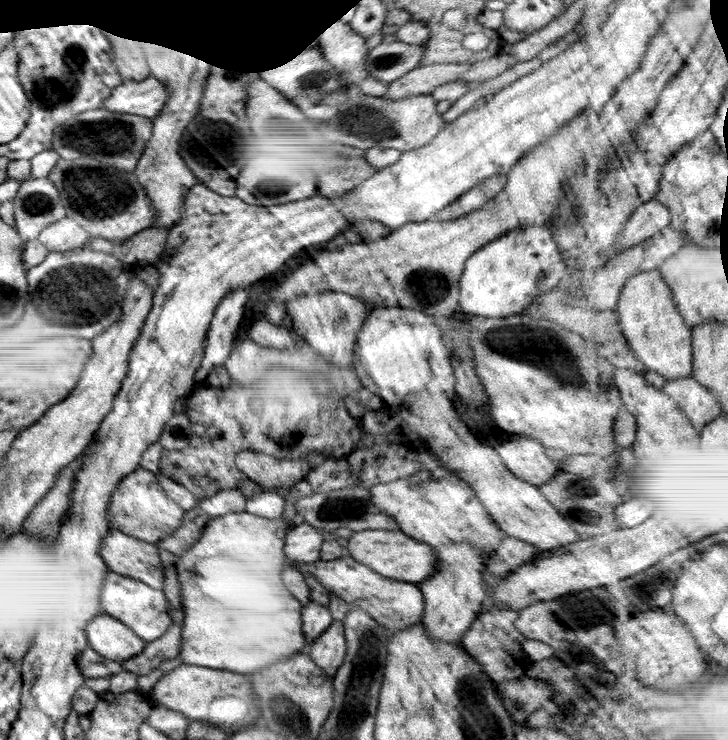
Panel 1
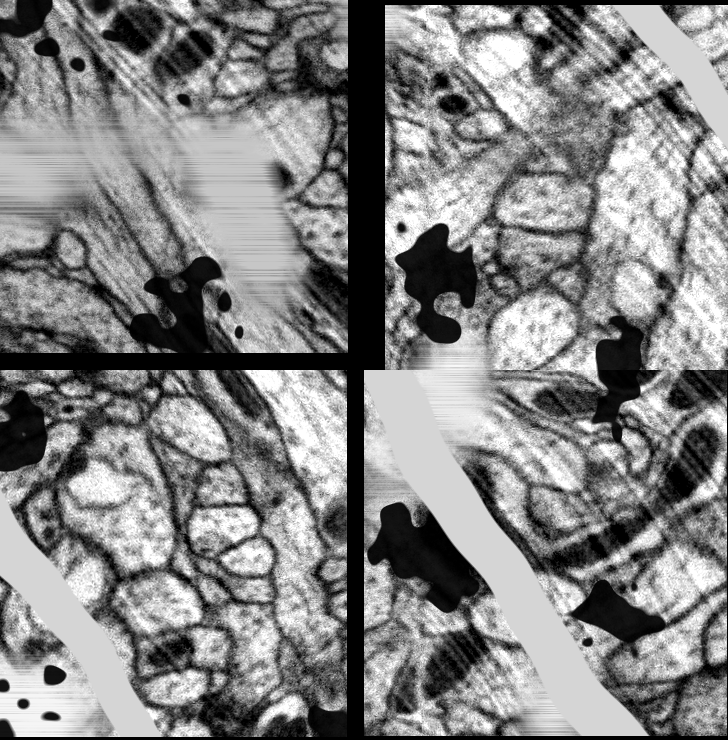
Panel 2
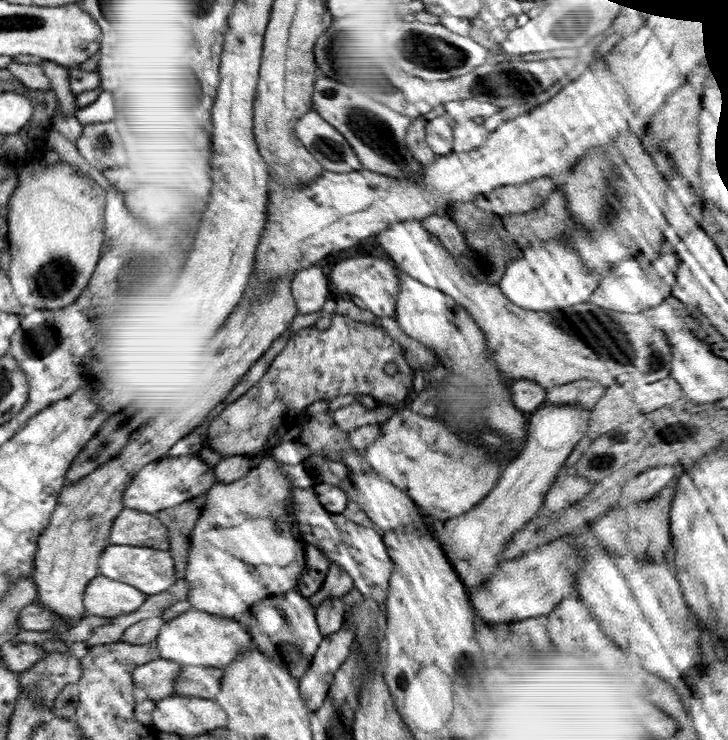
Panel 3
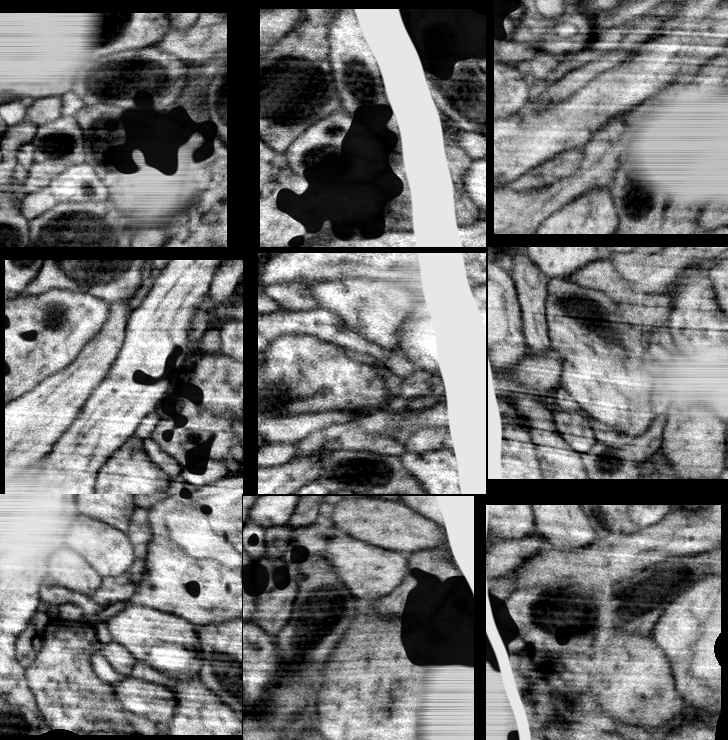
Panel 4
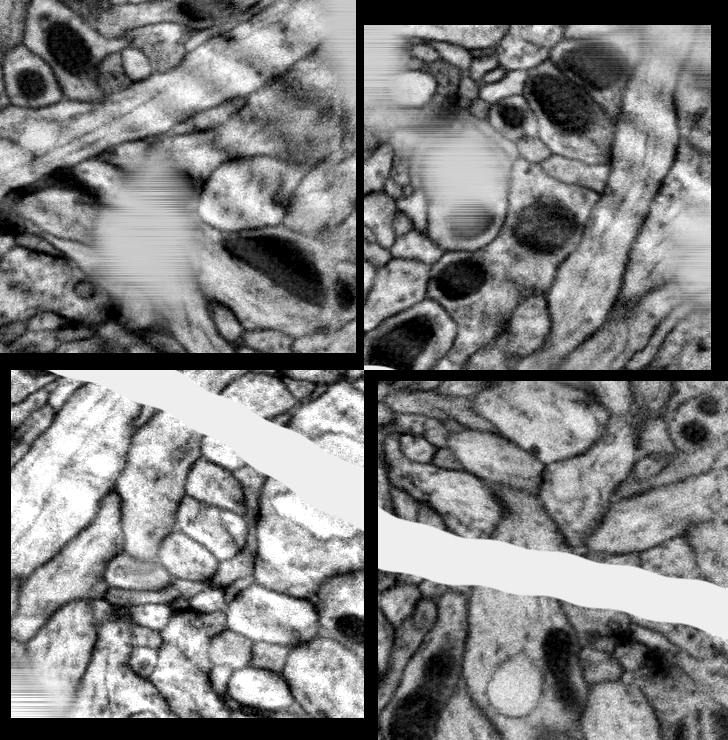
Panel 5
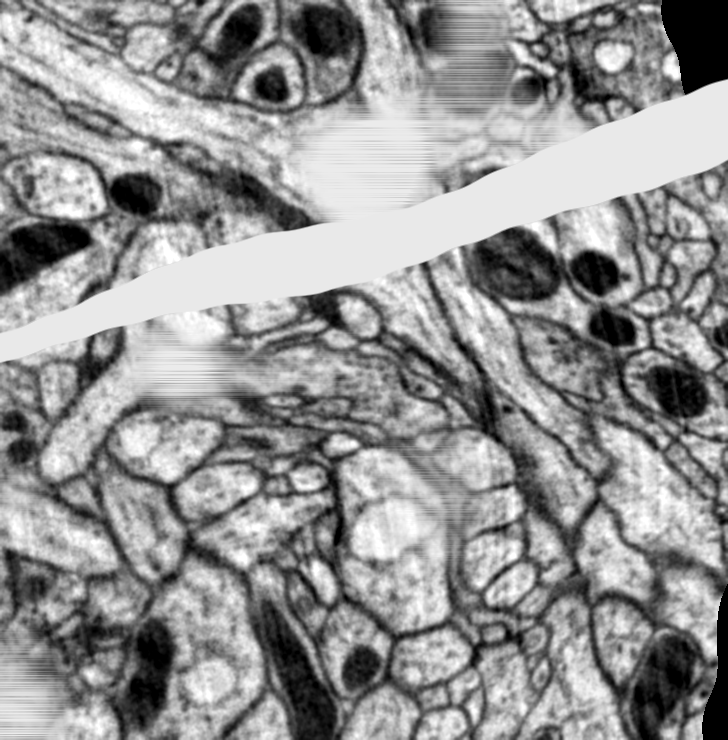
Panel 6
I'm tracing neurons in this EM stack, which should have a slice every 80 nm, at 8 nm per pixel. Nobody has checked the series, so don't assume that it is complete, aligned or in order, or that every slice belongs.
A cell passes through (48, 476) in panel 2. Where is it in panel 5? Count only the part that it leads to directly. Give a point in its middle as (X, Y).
(467, 506)

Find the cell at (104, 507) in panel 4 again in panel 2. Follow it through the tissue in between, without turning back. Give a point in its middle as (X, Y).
(225, 485)

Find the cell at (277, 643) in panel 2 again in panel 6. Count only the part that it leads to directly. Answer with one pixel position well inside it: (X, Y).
(508, 702)

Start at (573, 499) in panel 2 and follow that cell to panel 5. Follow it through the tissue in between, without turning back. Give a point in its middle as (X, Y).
(207, 119)

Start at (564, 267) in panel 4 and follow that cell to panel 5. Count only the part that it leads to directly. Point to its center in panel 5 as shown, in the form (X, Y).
(246, 194)

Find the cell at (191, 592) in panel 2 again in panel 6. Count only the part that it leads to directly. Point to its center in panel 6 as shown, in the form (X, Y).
(421, 662)

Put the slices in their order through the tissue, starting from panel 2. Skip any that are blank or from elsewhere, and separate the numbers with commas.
2, 3, 5, 6, 1, 4

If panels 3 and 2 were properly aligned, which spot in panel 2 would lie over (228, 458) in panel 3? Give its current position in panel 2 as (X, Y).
(131, 397)

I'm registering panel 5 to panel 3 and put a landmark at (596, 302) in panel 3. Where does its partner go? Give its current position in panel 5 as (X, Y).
(283, 228)

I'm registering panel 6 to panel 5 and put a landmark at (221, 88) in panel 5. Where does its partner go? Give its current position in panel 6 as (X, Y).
(86, 95)

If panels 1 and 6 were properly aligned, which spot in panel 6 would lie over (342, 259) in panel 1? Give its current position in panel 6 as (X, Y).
(216, 181)

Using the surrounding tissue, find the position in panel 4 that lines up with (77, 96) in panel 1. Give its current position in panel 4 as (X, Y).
(116, 36)

